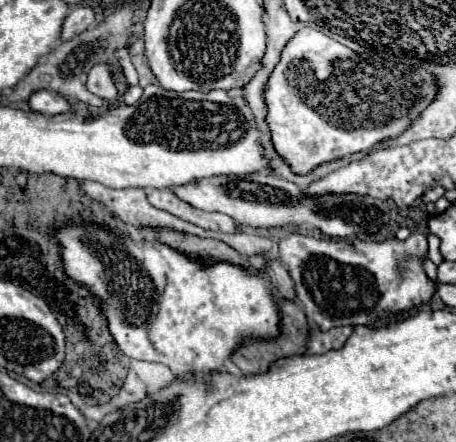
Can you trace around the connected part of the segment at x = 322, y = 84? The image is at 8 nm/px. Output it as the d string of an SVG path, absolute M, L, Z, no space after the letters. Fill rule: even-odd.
M303 27L283 49L267 91L269 129L277 153L289 163L293 173L309 173L313 167L351 155L377 145L383 139L397 137L409 123L433 101L437 85L423 67L407 65L405 59L387 55L383 59L373 55L357 55L339 41L327 37L315 27Z

